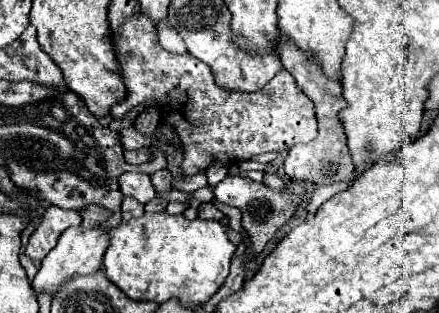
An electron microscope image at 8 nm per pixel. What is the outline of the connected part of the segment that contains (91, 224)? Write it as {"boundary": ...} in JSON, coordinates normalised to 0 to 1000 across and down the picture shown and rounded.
{"boundary":[[[203,661],[194,674],[185,674],[189,687],[189,712],[180,725],[157,725],[139,757],[134,757],[134,783],[125,796],[116,796],[116,808],[98,827],[71,917],[80,930],[80,942],[89,936],[112,936],[112,942],[125,942],[139,911],[157,891],[157,885],[171,885],[171,879],[212,879],[221,872],[230,853],[235,853],[235,808],[244,796],[244,764],[239,757],[239,738],[235,732],[221,732],[221,719],[230,706],[239,706],[239,693],[248,693],[248,681],[239,681],[239,668],[230,661]]]}

